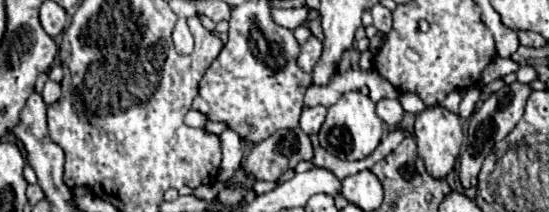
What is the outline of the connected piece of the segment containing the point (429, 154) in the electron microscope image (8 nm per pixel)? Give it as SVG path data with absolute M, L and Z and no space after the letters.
M426 106L418 116L416 116L416 124L414 124L414 134L416 134L416 142L418 142L418 154L426 164L426 170L434 176L434 178L444 178L456 162L460 144L462 144L462 124L460 124L460 116L446 110L444 106Z

